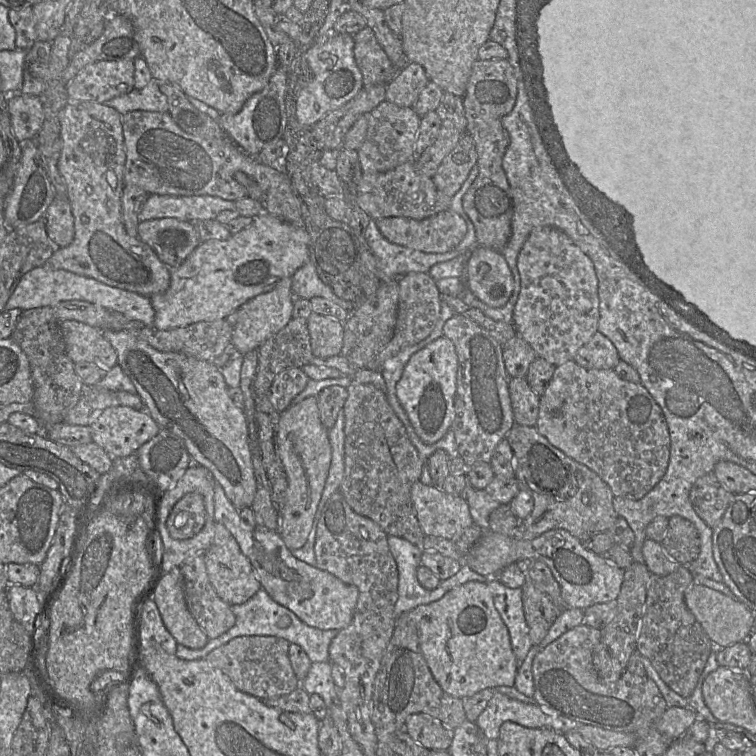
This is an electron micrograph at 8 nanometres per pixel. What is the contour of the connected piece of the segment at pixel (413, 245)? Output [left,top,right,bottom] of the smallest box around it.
[375,209,467,253]

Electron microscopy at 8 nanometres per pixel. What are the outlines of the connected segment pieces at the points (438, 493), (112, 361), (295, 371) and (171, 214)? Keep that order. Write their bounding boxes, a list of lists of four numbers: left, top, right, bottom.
[[411,480,474,539],[59,320,117,369],[269,367,309,412],[138,194,236,222]]

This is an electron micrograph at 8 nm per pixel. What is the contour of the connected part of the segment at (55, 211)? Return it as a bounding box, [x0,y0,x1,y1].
[45,196,74,248]

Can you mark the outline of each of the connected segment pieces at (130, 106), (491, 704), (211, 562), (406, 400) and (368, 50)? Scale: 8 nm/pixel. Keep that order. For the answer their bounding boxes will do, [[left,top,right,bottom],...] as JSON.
[[104,79,168,115],[475,692,582,740],[204,523,261,604],[397,335,458,444],[354,26,396,87]]

